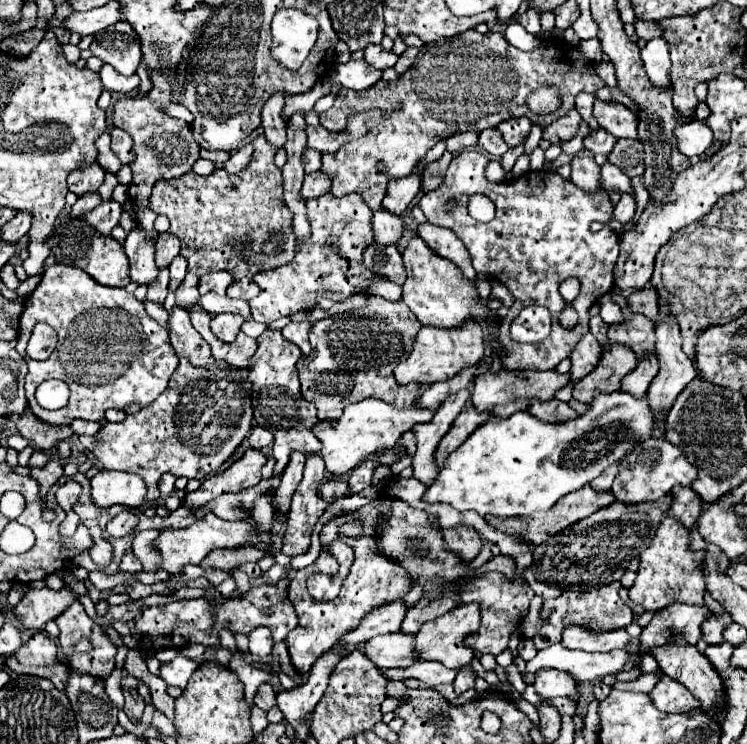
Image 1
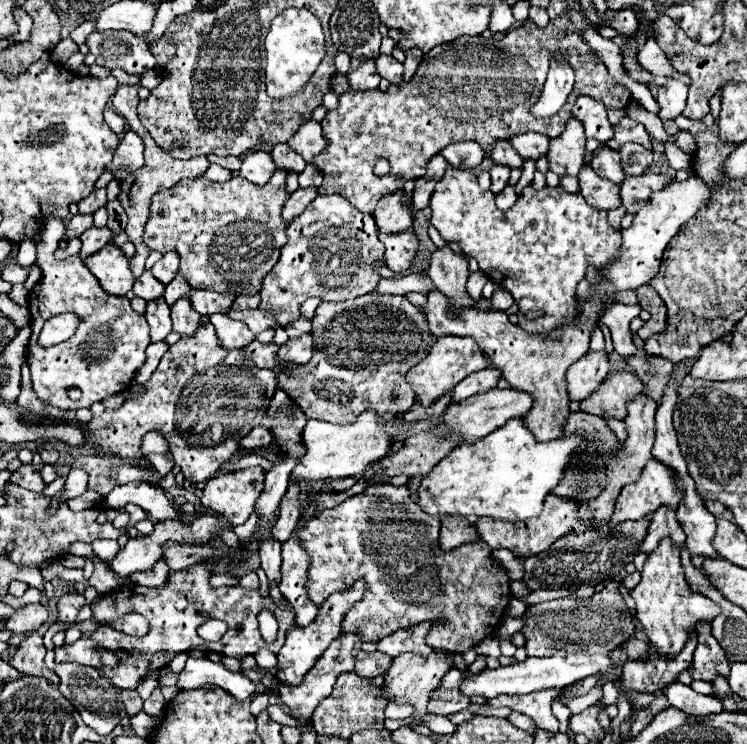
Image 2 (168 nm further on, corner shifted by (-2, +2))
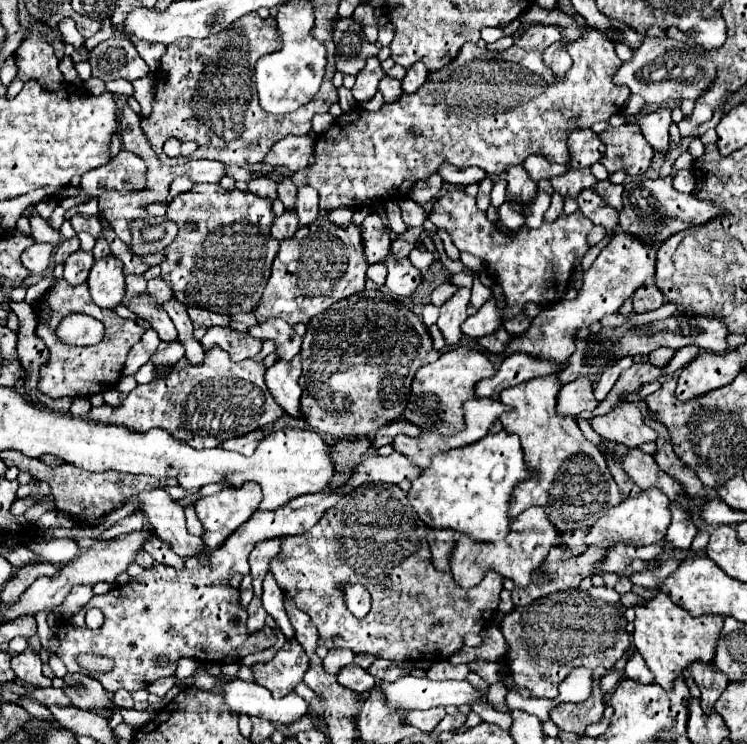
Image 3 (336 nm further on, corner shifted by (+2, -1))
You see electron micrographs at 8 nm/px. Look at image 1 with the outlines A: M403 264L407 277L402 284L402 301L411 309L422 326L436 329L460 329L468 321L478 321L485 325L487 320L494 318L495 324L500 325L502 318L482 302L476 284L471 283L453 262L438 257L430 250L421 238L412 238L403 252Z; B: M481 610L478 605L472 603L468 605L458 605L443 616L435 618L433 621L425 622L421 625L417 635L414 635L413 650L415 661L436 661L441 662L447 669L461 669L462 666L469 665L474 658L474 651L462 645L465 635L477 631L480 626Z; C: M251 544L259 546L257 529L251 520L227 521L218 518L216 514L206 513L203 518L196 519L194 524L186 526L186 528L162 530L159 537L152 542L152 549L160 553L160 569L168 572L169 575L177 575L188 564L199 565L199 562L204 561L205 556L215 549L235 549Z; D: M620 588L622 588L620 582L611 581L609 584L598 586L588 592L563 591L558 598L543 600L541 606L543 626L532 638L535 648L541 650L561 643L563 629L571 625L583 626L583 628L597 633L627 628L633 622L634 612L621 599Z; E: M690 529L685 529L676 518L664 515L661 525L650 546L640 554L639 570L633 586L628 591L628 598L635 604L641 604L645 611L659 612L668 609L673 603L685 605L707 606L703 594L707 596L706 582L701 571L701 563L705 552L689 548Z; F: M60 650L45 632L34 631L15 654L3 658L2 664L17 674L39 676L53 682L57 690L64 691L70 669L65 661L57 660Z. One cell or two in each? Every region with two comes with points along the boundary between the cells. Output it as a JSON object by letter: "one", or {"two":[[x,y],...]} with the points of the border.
{"A":"one","B":"one","C":"one","D":"one","E":"one","F":"one"}

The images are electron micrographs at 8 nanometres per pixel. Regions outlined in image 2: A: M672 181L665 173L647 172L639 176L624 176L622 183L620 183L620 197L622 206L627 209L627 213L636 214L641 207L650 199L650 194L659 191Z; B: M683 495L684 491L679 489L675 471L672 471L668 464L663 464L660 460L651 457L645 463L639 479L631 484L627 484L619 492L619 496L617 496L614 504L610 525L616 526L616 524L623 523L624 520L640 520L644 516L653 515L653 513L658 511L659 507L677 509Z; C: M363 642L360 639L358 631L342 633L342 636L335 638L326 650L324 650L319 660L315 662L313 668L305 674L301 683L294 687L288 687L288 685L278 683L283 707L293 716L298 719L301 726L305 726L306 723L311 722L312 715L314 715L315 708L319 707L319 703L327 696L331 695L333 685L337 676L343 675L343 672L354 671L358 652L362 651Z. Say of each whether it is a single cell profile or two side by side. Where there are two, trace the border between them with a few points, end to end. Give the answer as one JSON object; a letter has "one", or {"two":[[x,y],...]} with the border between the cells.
{"A":"one","B":"one","C":"one"}

